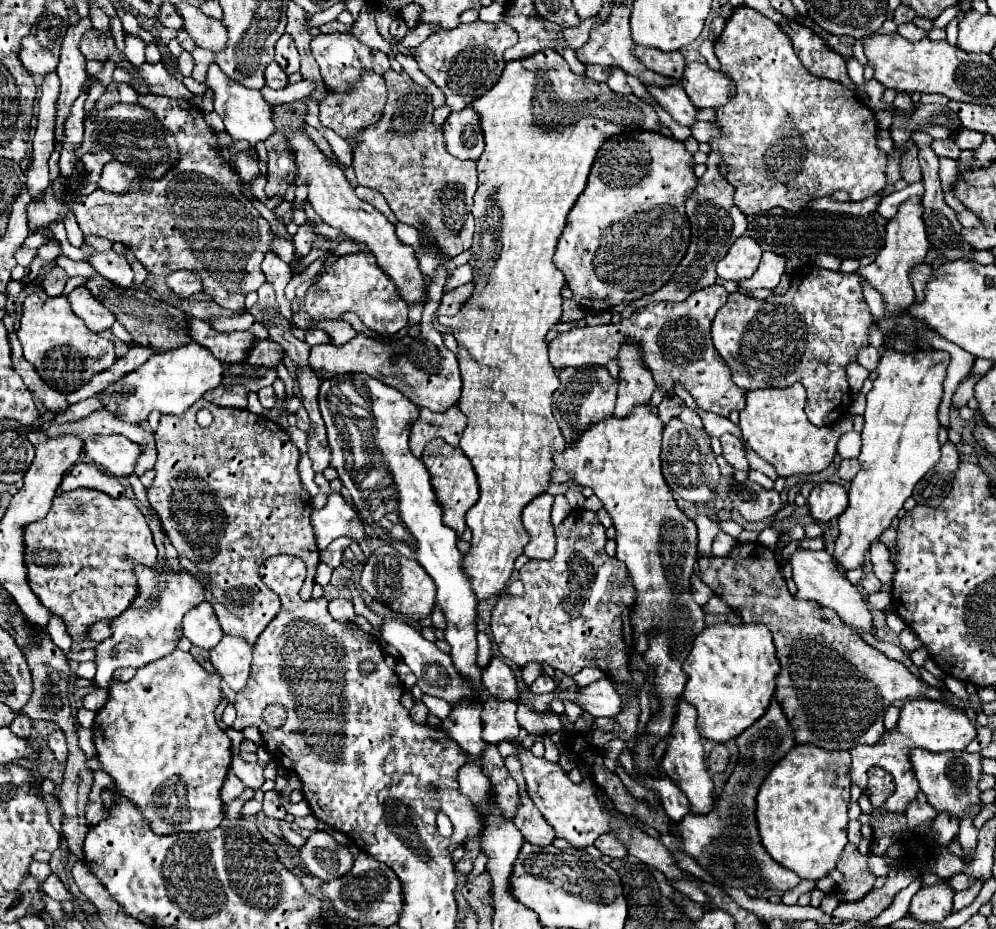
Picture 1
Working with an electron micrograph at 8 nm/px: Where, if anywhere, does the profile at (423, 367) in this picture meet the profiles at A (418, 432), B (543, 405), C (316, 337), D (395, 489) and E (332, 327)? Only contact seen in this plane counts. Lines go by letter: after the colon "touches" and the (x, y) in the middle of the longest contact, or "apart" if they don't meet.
A: touches (437, 411)
B: touches (460, 377)
C: touches (322, 344)
D: touches (391, 387)
E: touches (345, 343)

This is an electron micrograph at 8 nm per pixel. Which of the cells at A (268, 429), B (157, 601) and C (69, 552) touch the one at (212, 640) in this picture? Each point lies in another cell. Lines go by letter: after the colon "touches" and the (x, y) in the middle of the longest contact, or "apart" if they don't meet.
A: touches (215, 614)
B: touches (184, 616)
C: apart

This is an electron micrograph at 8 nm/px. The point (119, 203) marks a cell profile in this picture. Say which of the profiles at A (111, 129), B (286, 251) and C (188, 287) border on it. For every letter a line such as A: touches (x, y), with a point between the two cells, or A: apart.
A: touches (169, 132)
B: touches (271, 242)
C: touches (192, 273)

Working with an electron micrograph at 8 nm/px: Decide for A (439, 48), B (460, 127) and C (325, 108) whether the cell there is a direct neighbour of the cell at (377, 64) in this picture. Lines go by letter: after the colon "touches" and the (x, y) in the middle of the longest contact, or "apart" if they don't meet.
A: apart
B: apart
C: touches (357, 81)

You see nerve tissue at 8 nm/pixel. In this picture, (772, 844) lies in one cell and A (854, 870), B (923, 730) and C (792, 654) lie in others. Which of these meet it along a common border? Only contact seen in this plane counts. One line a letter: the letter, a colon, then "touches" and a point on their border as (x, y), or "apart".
A: touches (840, 855)
B: touches (849, 767)
C: touches (822, 748)

